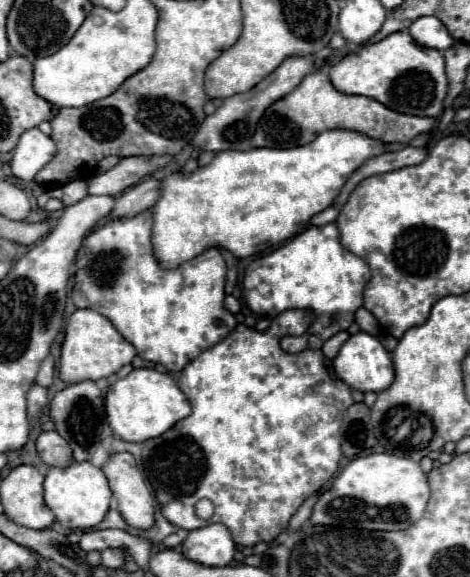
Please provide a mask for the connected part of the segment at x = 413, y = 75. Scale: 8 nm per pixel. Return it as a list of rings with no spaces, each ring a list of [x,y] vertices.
[[[406,30],[394,32],[376,44],[364,46],[360,52],[344,56],[328,70],[334,88],[338,88],[340,92],[374,98],[402,114],[436,118],[444,108],[448,80],[444,72],[442,52],[416,44]]]

